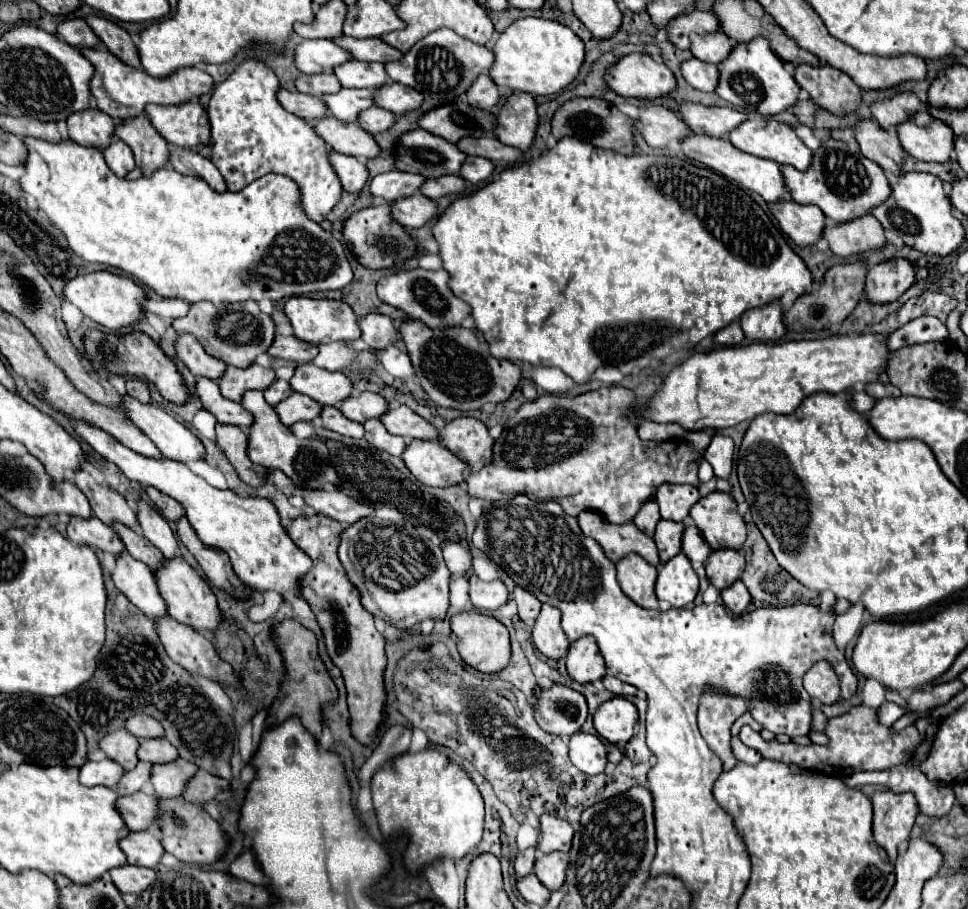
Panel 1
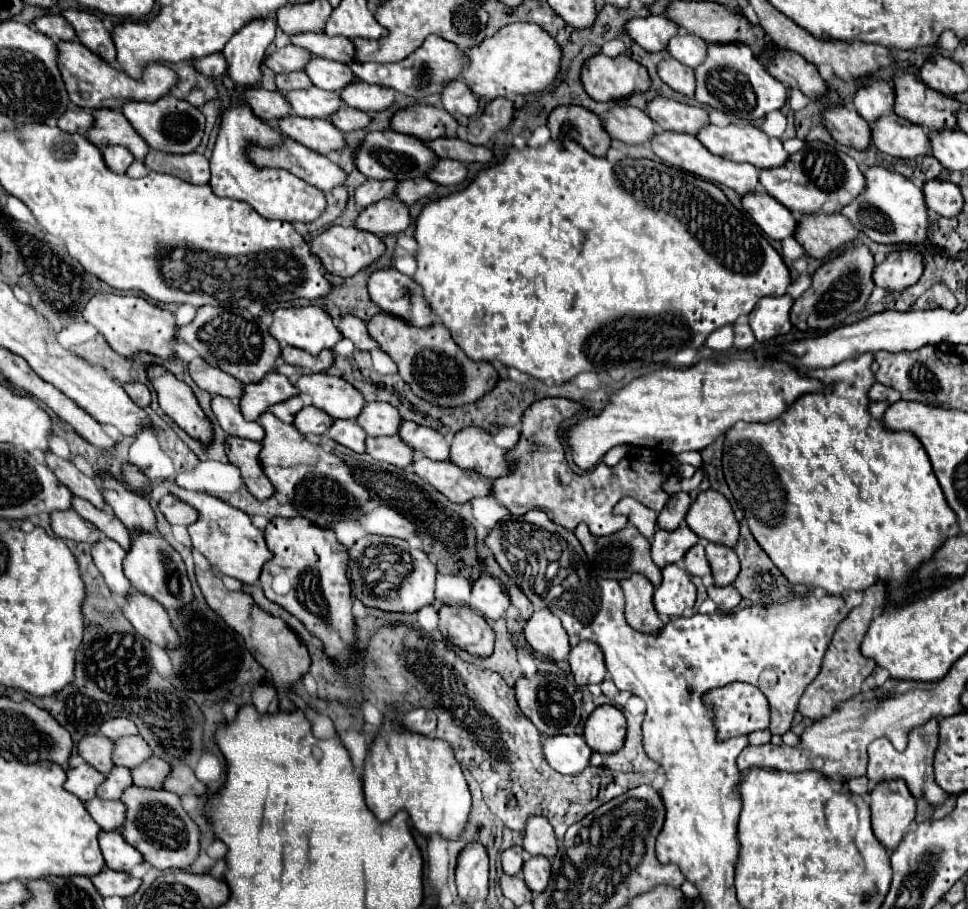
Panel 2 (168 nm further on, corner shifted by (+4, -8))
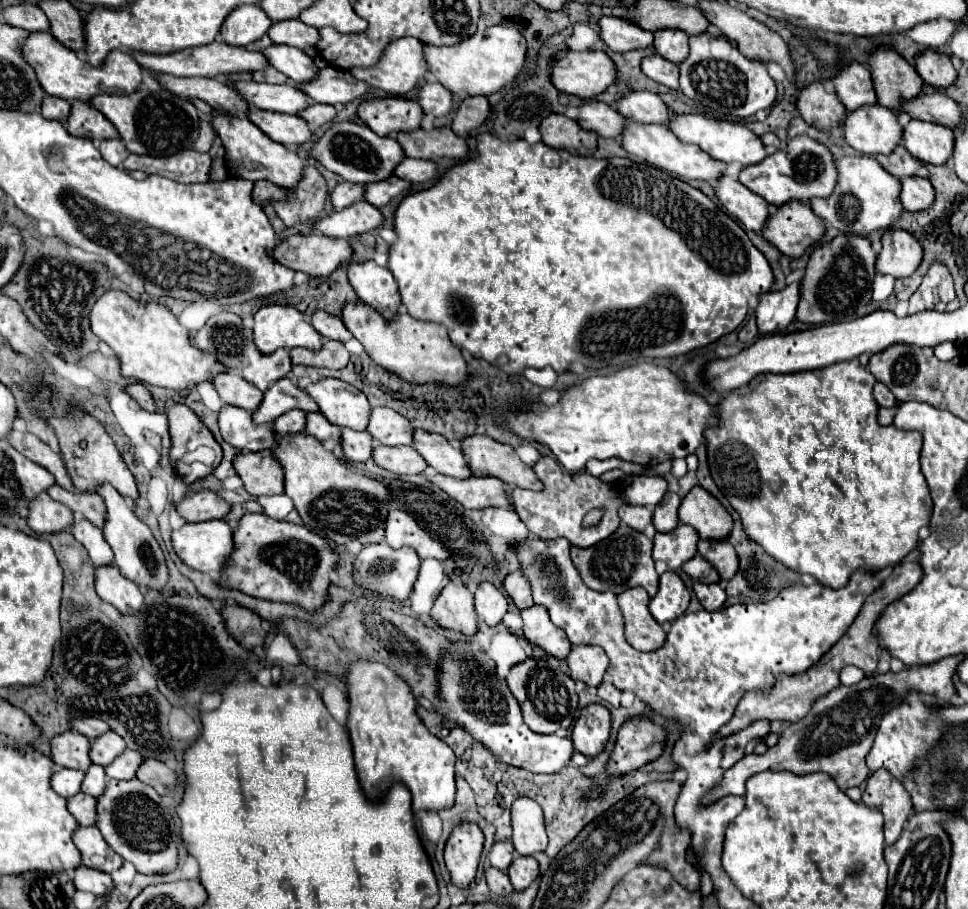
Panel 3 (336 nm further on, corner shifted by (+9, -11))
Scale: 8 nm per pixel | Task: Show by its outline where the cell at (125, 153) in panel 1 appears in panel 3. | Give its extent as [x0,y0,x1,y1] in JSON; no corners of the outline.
[99,140,129,166]

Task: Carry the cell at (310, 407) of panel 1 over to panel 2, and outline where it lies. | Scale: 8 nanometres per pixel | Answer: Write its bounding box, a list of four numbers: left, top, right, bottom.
[294,407,332,435]

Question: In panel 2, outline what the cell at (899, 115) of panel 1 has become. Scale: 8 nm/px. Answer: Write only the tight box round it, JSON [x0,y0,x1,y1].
[854,81,894,123]

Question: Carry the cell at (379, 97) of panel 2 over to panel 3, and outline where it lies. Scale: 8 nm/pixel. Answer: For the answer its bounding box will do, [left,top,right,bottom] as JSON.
[301,66,369,106]

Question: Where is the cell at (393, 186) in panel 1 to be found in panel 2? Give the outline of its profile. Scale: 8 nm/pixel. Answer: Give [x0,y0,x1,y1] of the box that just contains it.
[354,179,396,209]

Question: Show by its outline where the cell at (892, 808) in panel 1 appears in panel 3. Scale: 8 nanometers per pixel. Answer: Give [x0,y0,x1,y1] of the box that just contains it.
[863,770,913,846]

